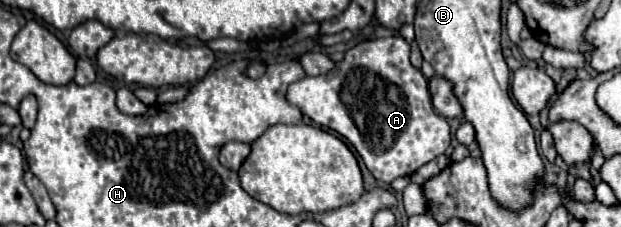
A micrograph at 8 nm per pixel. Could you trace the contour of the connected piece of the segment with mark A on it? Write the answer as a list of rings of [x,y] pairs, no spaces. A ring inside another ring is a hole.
[[[401,36],[359,42],[357,46],[349,48],[343,60],[337,62],[327,74],[305,76],[293,82],[287,90],[287,102],[297,106],[315,124],[335,130],[345,140],[349,140],[363,158],[369,172],[385,184],[399,176],[411,176],[419,166],[443,154],[449,146],[449,124],[433,110],[427,80],[421,70],[411,66],[409,44]]]

